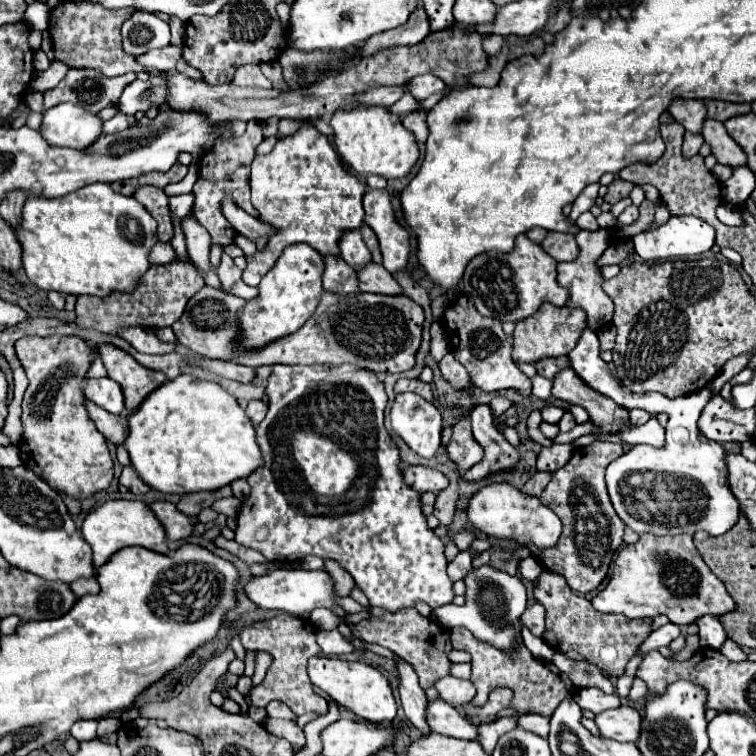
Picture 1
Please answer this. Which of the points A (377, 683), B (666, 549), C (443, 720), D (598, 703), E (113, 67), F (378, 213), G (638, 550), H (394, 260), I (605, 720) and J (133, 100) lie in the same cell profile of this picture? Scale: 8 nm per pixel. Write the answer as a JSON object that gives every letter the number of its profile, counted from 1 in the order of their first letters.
{"A":1,"B":2,"C":3,"D":4,"E":5,"F":6,"G":2,"H":6,"I":7,"J":8}

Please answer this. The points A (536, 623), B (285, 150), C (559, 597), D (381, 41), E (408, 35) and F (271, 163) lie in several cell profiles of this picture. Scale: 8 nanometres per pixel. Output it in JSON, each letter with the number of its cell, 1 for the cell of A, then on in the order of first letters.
{"A":1,"B":2,"C":3,"D":4,"E":4,"F":2}

